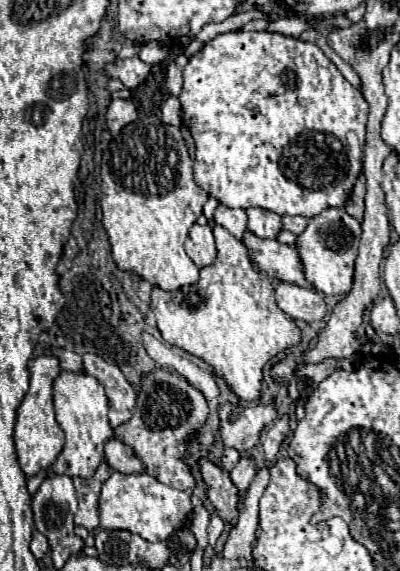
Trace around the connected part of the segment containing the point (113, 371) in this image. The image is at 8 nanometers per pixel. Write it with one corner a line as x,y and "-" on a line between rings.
93,353
83,355
83,367
85,367
85,373
95,377
105,389
105,395
109,399
111,427
117,427
129,421
137,395
131,383
121,373
121,369
117,365
109,365
99,355
93,355

